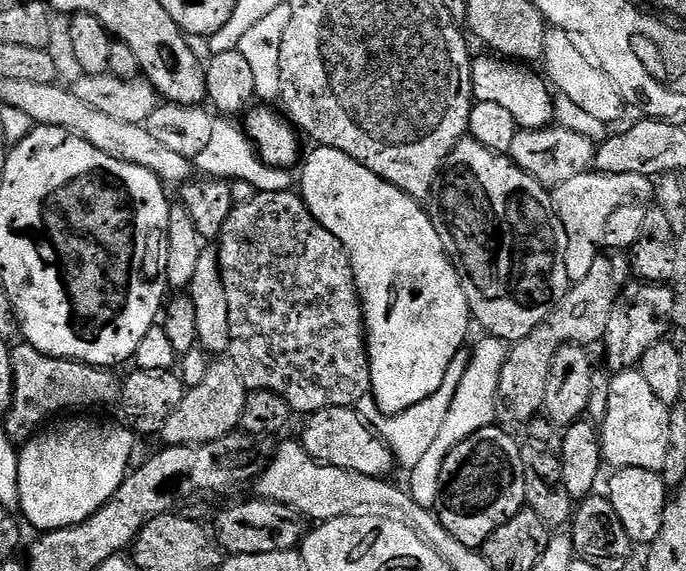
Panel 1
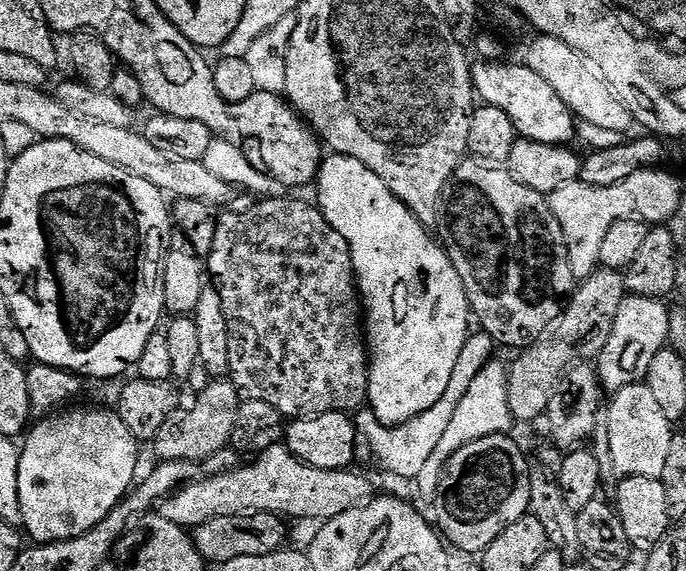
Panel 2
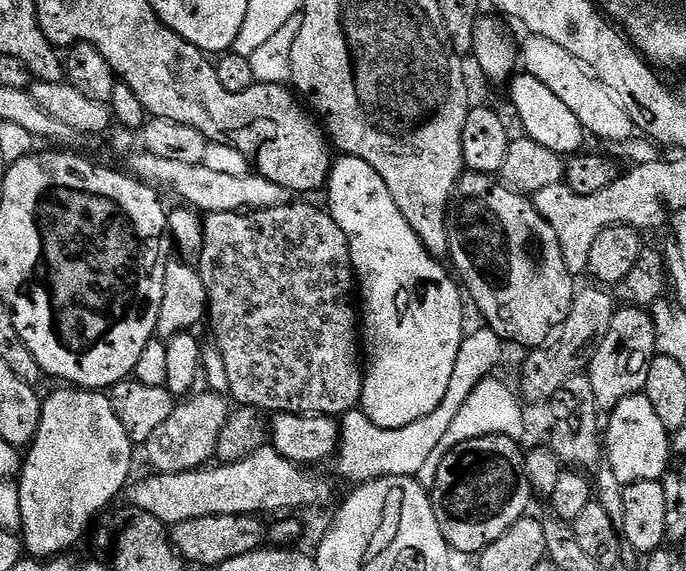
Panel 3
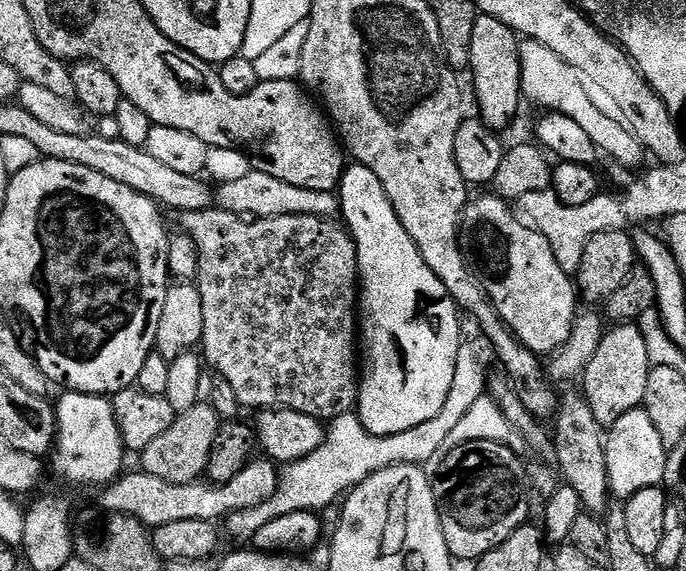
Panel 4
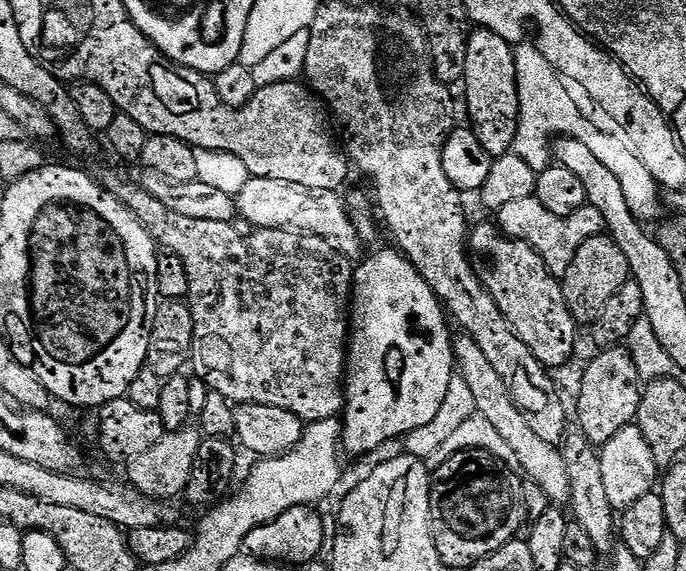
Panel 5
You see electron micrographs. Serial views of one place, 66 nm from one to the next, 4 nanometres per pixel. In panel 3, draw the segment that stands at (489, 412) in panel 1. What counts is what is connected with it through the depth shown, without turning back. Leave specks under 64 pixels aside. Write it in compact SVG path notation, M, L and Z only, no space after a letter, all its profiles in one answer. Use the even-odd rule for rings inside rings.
M489 378L478 382L478 386L474 386L474 394L470 394L470 398L466 398L462 410L458 410L458 415L454 418L454 422L450 422L450 427L442 437L442 442L438 442L438 447L427 456L426 463L423 464L418 477L423 488L430 490L434 486L436 471L442 458L446 458L446 454L450 454L450 450L462 446L462 442L470 442L487 436L509 436L511 440L523 441L524 412L520 409L521 401L513 389L512 393L502 381L496 379Z

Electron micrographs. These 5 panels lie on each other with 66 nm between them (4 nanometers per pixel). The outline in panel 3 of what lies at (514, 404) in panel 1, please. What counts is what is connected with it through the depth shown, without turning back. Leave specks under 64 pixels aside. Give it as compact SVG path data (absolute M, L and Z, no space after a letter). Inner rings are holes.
M591 286L577 291L576 299L566 322L553 332L552 336L541 346L531 349L524 360L524 369L520 372L520 388L518 392L525 401L540 404L551 401L552 395L571 376L581 375L587 369L588 363L594 358L598 346L602 346L602 338L610 334L612 319L618 307L611 291L600 286Z

